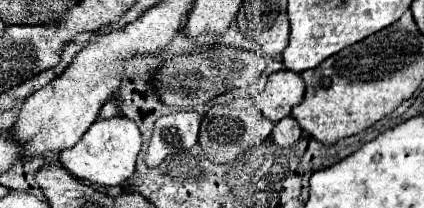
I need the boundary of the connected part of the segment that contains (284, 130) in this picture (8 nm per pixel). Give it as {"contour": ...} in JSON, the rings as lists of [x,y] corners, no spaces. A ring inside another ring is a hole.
{"contour":[[[284,117],[280,119],[274,129],[272,129],[272,141],[278,145],[278,147],[290,147],[294,145],[298,139],[302,137],[302,129],[300,125],[296,123],[294,117]]]}

